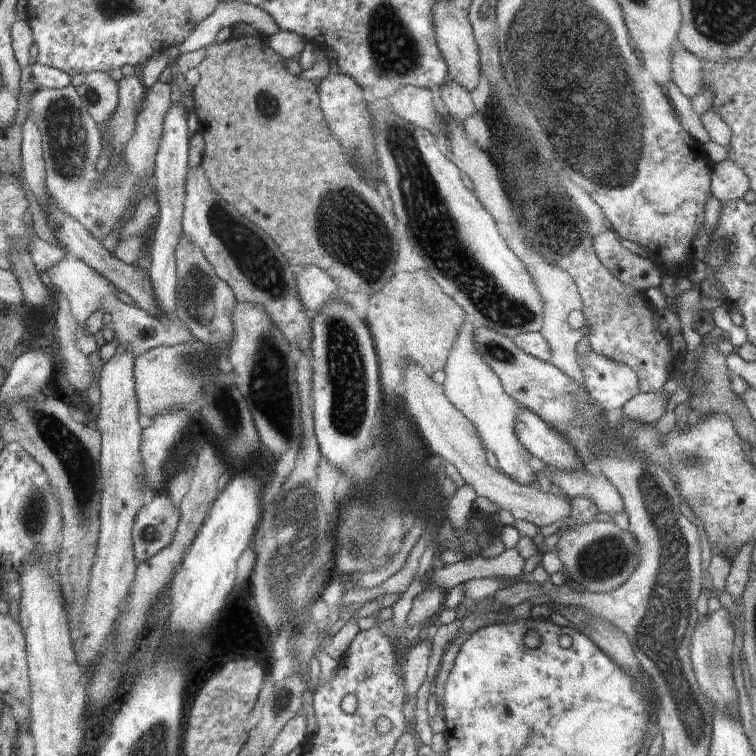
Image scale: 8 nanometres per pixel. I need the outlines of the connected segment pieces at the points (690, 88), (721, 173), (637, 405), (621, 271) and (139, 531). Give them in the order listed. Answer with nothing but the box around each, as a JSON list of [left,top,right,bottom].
[[672,42,704,98],[711,160,750,203],[621,391,668,423],[593,228,661,292],[131,492,181,563]]

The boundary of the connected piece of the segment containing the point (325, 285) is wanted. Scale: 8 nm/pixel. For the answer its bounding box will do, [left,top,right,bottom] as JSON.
[295,265,343,314]

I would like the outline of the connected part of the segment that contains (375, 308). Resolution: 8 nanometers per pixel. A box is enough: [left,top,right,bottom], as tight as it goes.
[366,269,467,398]

